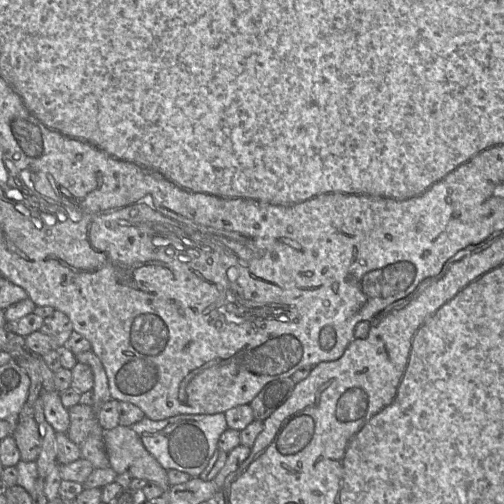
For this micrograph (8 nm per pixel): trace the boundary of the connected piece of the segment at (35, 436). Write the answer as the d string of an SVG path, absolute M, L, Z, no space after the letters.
M17 417L13 422L11 436L14 438L20 452L20 459L36 461L41 448L41 437L34 417Z

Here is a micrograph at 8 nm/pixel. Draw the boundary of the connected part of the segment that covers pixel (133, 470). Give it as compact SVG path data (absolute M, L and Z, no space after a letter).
M118 425L105 430L103 440L110 467L116 474L129 473L157 484L167 493L170 487L167 471L146 450L131 427Z

